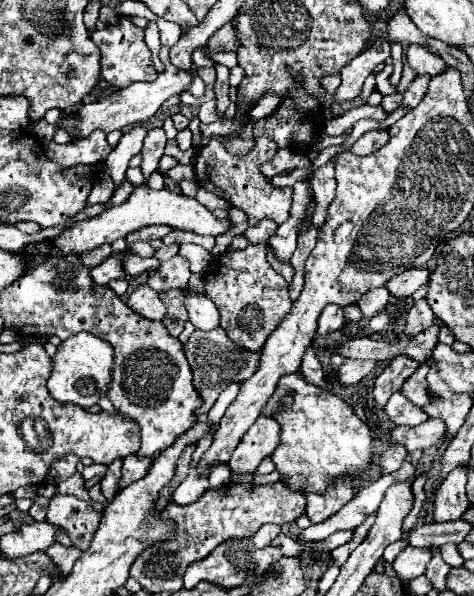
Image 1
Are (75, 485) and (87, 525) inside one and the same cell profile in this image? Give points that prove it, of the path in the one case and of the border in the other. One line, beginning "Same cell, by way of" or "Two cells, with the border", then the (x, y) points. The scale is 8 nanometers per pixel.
Two cells, with the border (56, 495), (75, 495), (79, 500), (84, 500), (85, 502), (87, 502), (87, 504), (90, 504), (97, 512), (100, 512), (101, 514)

